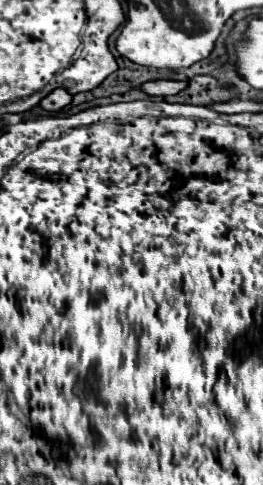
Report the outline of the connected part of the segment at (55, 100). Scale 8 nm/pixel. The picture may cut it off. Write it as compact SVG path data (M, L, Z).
M56 88L54 92L50 92L50 94L40 102L40 106L42 106L44 110L58 112L58 110L62 110L64 106L68 106L70 102L72 102L72 96L70 96L64 88Z

